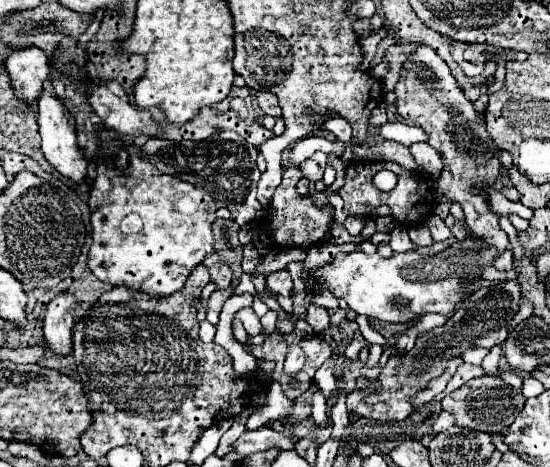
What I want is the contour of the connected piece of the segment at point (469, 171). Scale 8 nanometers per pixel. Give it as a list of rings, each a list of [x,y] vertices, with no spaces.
[[[417,45],[417,51],[407,59],[403,69],[407,71],[407,75],[403,75],[395,87],[399,115],[411,121],[411,125],[425,129],[429,135],[429,145],[441,153],[443,171],[437,187],[443,191],[445,197],[461,203],[471,237],[485,241],[485,245],[491,245],[497,255],[501,255],[505,249],[511,247],[509,237],[505,231],[501,231],[499,215],[489,209],[485,195],[473,193],[475,189],[481,189],[479,183],[491,183],[499,179],[501,161],[497,147],[493,145],[485,125],[479,123],[479,113],[463,95],[447,63],[435,51],[431,51],[431,47]]]

